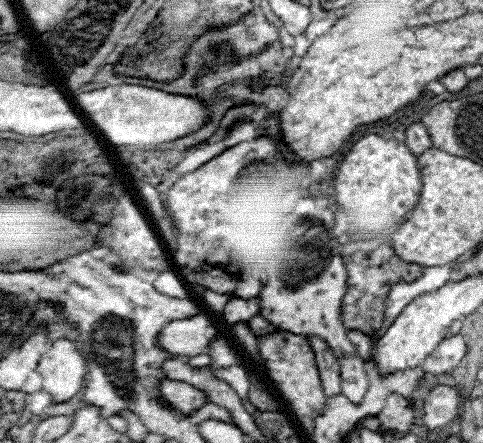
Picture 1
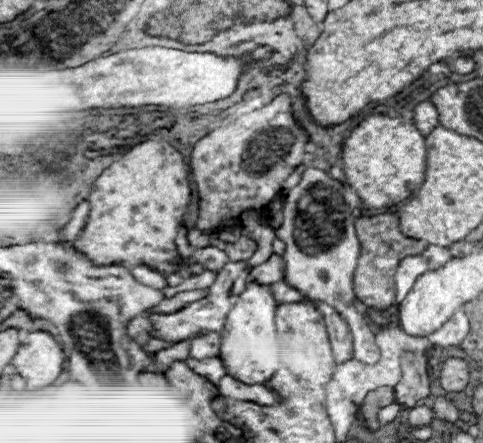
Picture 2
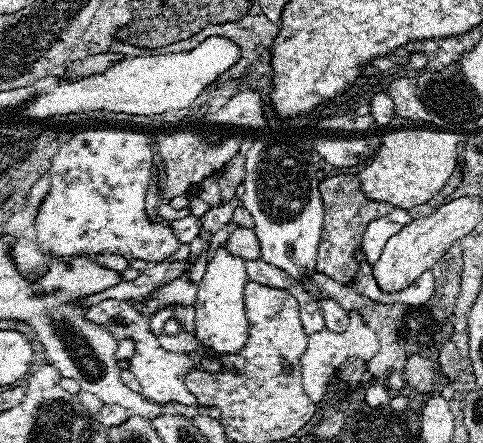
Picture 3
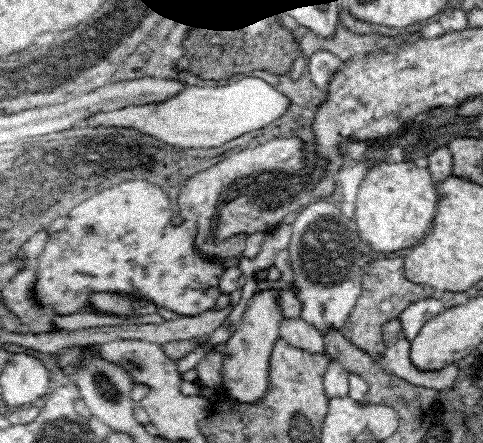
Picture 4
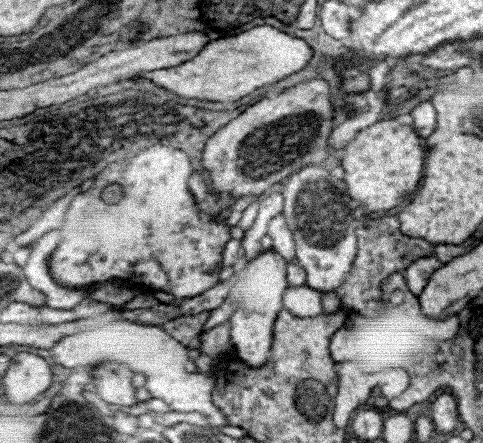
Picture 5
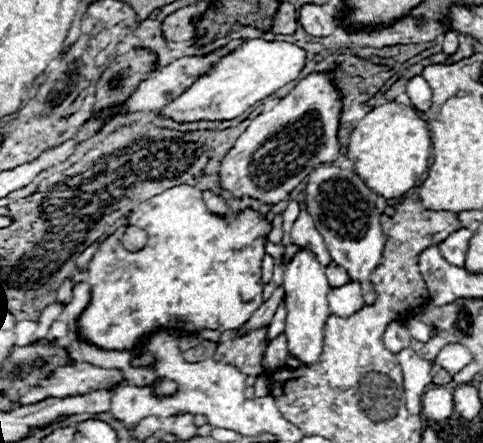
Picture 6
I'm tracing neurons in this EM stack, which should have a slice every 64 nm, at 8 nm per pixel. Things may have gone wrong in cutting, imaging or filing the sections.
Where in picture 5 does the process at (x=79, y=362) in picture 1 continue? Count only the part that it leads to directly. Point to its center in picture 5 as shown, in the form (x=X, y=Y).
(x=29, y=375)

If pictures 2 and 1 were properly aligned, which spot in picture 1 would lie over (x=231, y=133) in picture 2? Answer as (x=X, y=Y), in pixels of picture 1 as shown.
(x=214, y=167)

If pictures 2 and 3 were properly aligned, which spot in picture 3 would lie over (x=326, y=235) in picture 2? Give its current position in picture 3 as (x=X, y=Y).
(x=290, y=199)

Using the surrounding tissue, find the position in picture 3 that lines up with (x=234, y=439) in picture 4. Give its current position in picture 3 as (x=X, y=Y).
(x=221, y=387)

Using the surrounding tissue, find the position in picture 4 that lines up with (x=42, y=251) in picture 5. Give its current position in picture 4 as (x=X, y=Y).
(x=14, y=278)

